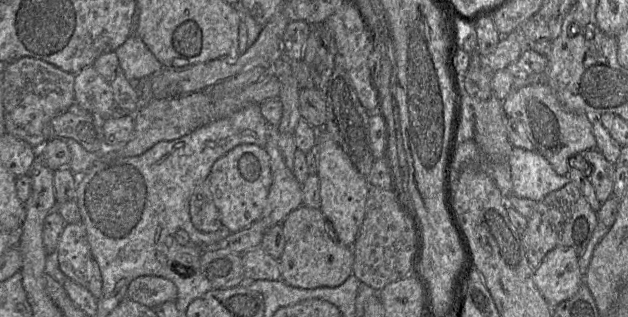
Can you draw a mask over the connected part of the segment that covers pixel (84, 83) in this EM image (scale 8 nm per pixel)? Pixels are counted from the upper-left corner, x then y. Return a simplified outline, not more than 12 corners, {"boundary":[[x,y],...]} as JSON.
{"boundary":[[93,65],[75,74],[75,104],[100,120],[120,114]]}

